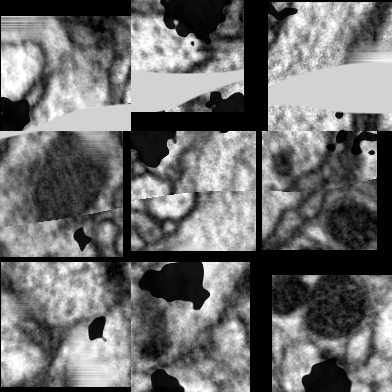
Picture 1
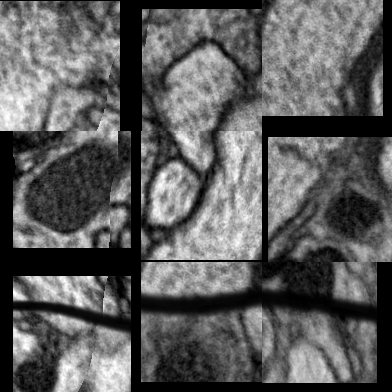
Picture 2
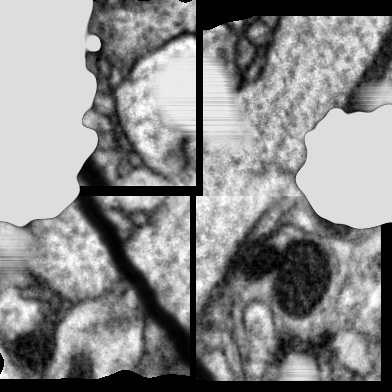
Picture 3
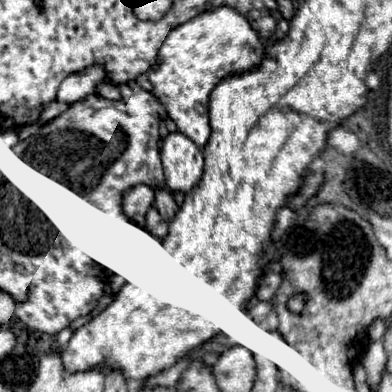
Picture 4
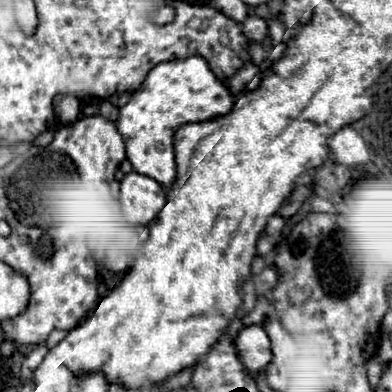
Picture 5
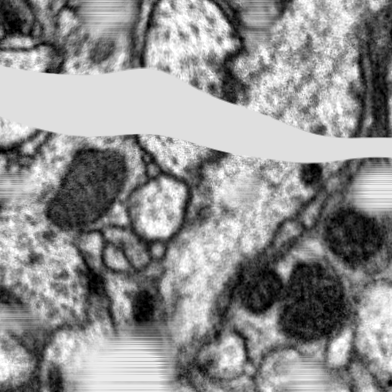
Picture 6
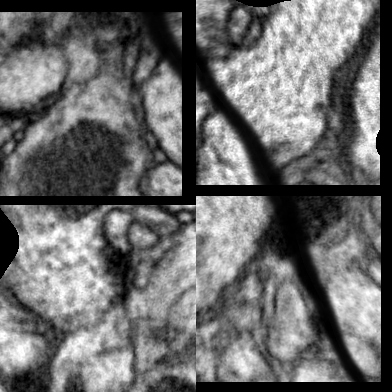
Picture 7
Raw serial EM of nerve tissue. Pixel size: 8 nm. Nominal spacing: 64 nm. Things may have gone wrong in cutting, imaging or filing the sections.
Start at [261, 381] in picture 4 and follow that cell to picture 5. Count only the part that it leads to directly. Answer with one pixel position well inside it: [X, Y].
[285, 351]

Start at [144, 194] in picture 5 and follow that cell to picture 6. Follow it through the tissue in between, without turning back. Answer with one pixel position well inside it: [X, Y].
[159, 210]

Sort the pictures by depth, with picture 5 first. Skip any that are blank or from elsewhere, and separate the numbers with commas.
5, 4, 2, 3, 7, 1, 6

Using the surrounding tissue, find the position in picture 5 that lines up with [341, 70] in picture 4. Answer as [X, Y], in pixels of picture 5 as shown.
[347, 82]

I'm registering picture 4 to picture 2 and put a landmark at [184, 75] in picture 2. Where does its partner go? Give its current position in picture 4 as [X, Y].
[181, 45]

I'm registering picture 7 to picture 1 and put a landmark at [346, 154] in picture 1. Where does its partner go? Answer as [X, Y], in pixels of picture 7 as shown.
[345, 134]

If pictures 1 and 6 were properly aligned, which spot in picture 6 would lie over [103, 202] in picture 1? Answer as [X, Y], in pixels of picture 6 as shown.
[118, 209]

